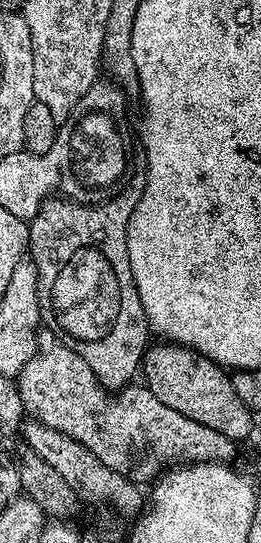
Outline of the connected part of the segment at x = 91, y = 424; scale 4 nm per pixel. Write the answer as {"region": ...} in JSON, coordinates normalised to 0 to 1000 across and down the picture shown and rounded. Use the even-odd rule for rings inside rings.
{"region":[[[238,635],[180,639],[146,650],[77,680],[65,692],[69,716],[88,740],[88,755],[115,770],[153,772],[172,783],[310,812],[341,827],[341,834],[372,840],[372,849],[418,856],[448,871],[464,871],[506,890],[575,891],[609,880],[628,862],[724,853],[851,853],[885,849],[900,838],[904,810],[862,805],[862,797],[831,797],[831,790],[801,790],[789,783],[755,783],[755,775],[724,775],[678,753],[648,753],[648,746],[617,746],[602,731],[556,709],[490,709],[460,713],[437,726],[414,724],[379,696],[280,650]]]}

